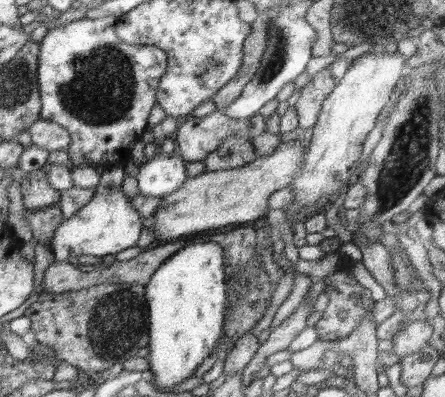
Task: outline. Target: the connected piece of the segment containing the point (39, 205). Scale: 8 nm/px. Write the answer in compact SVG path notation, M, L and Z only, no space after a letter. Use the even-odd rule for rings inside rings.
M40 169L26 172L21 180L21 194L25 207L36 211L56 205L61 191L50 185L46 172Z

